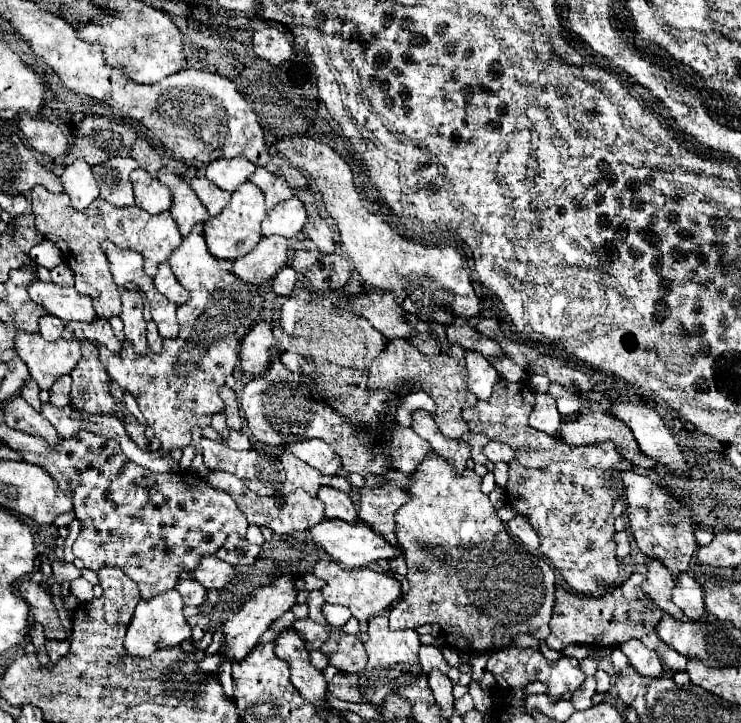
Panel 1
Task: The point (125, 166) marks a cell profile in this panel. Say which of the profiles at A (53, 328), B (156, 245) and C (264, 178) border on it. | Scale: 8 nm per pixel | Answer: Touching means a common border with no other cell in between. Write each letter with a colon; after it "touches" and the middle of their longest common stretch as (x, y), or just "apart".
A: apart
B: touches (115, 205)
C: apart

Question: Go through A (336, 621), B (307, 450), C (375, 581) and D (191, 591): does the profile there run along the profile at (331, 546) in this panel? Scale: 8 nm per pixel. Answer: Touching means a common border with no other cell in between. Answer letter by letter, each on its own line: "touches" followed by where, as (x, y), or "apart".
A: apart
B: apart
C: touches (345, 566)
D: apart

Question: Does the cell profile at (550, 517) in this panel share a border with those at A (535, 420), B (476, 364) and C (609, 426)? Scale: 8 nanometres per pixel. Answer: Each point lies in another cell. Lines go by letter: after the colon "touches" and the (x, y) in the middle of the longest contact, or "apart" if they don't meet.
A: touches (534, 426)
B: touches (491, 391)
C: touches (594, 444)

